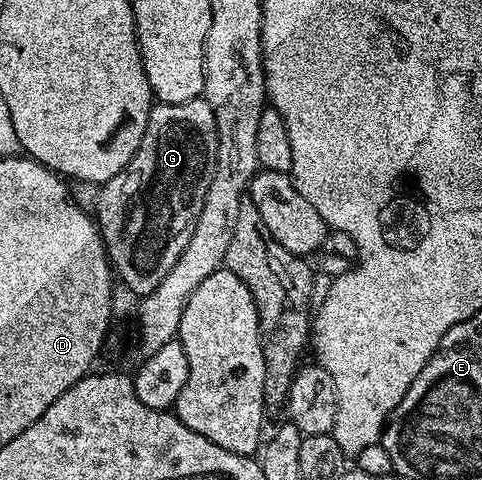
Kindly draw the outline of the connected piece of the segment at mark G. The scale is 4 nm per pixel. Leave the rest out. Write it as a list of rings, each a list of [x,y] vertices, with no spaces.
[[[205,98],[183,103],[155,102],[150,108],[140,149],[136,149],[132,161],[128,161],[128,165],[120,169],[116,177],[97,188],[96,222],[102,234],[102,244],[106,246],[106,257],[113,274],[120,283],[122,278],[123,285],[135,291],[135,296],[141,297],[155,291],[172,265],[176,265],[180,253],[184,253],[184,245],[188,245],[192,237],[200,209],[206,200],[206,190],[216,169],[217,148],[216,117]]]

